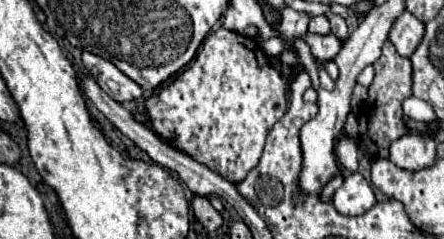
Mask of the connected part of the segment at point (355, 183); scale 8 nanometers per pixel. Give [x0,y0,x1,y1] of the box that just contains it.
[333,171,375,215]

